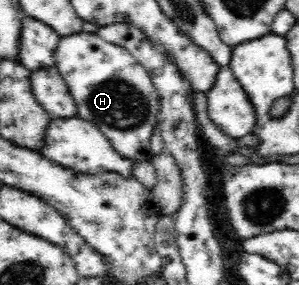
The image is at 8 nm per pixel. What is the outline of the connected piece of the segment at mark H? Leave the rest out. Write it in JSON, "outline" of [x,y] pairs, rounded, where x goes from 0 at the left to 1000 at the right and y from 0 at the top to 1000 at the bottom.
{"outline":[[[271,109],[201,130],[184,228],[258,368],[254,411],[311,432],[401,547],[508,561],[502,488],[528,432],[532,333],[492,242],[421,168]]]}

